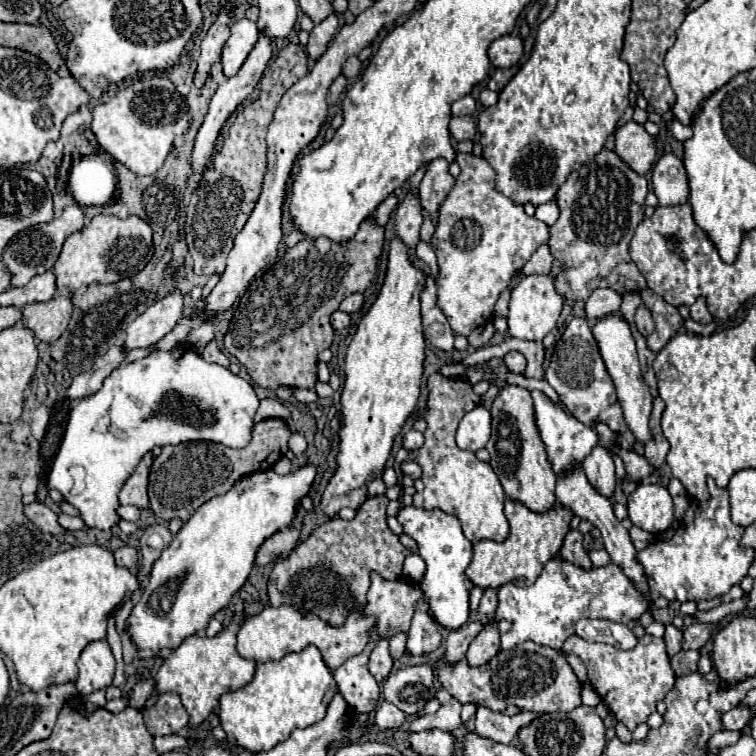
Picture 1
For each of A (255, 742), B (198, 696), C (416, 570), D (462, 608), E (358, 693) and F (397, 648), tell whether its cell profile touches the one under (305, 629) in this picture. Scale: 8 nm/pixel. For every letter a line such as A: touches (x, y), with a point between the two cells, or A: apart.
A: touches (298, 651)
B: touches (236, 646)
C: touches (409, 580)
D: touches (422, 591)
E: touches (352, 656)
F: touches (396, 634)

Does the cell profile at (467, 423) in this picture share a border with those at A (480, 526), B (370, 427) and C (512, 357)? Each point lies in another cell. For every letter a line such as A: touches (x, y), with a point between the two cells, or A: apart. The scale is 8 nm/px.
A: touches (456, 431)
B: apart
C: apart

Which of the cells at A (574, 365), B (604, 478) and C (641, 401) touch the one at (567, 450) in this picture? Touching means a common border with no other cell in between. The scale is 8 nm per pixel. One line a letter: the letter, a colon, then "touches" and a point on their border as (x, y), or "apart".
A: touches (580, 420)
B: touches (588, 455)
C: apart

